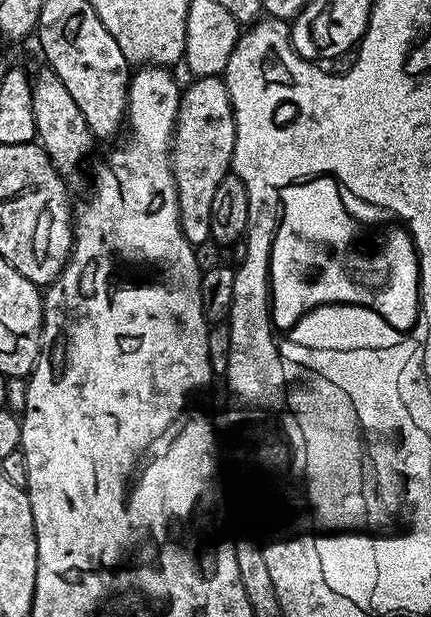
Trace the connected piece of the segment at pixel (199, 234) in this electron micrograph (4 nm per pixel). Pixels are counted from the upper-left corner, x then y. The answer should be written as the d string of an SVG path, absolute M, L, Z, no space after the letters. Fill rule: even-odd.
M223 77L191 79L189 86L183 87L180 96L180 107L176 117L176 131L172 134L172 171L178 198L180 227L186 240L194 248L210 239L210 203L214 201L214 191L222 176L230 172L234 140L236 139L236 116L230 104L230 92L226 88Z

